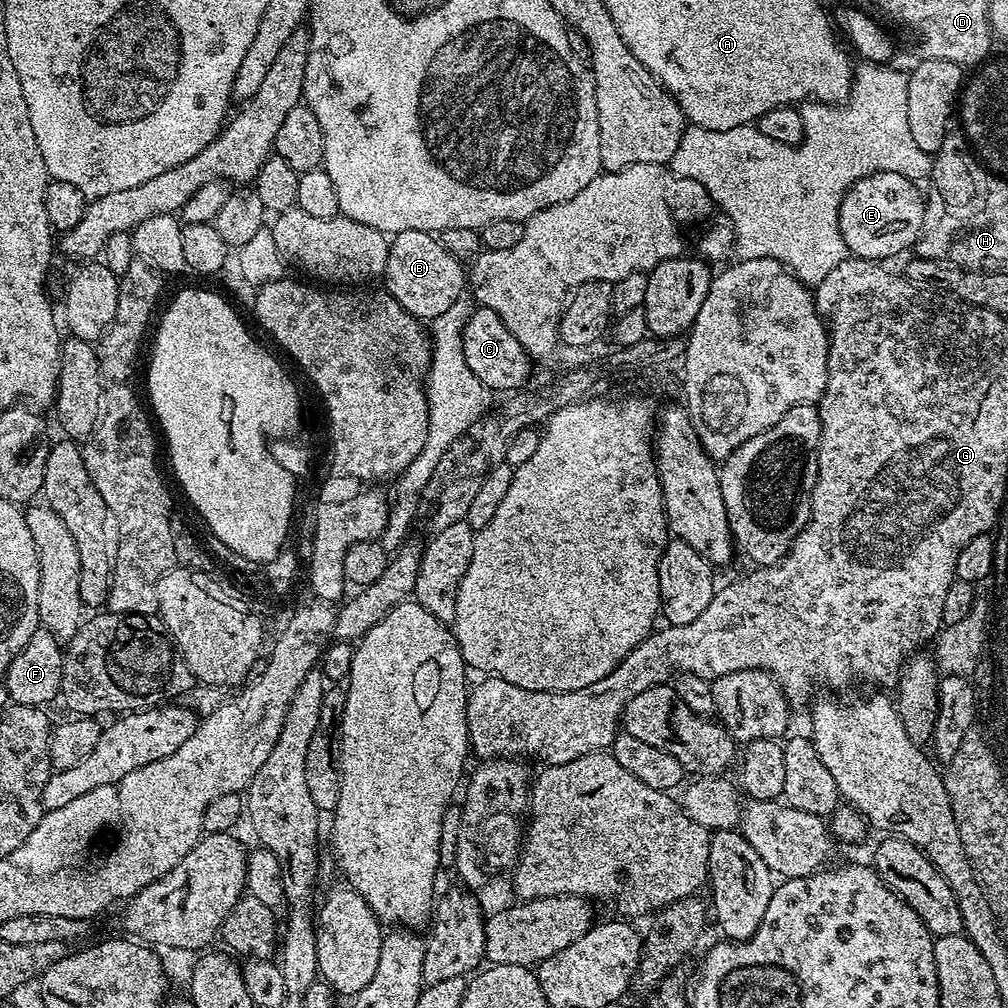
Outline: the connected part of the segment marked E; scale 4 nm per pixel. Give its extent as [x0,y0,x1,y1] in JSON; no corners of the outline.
[840,172,925,262]

